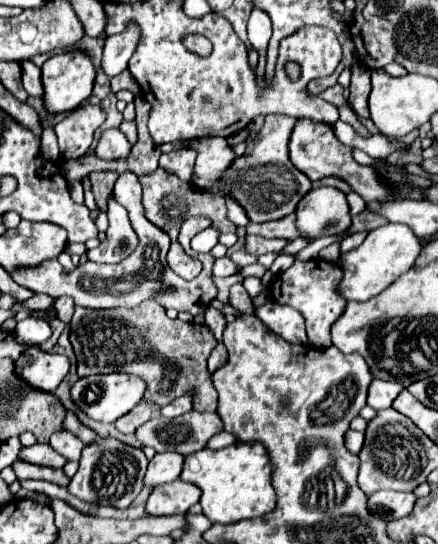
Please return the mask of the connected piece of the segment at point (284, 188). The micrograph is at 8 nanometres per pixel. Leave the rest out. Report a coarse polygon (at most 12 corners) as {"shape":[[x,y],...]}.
{"shape":[[266,115],[226,171],[254,223],[294,213],[312,181],[288,159],[298,119]]}

